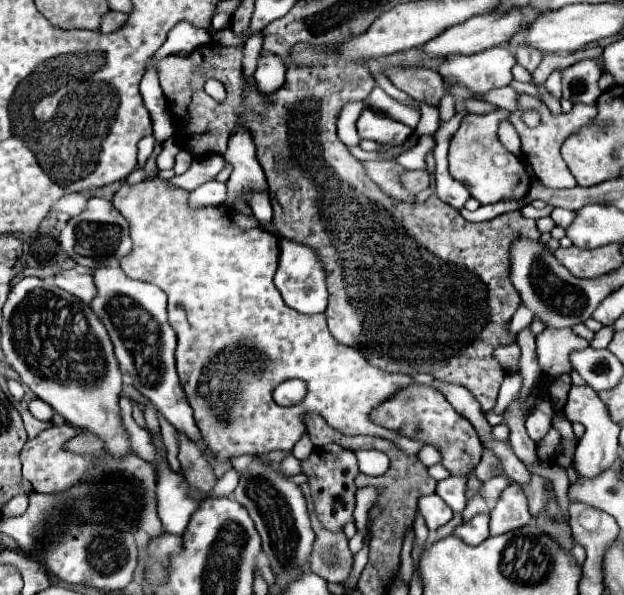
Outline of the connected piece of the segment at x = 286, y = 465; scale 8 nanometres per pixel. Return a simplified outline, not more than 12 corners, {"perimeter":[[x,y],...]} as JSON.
{"perimeter":[[285,456],[277,470],[283,474],[299,474],[301,464],[295,456]]}

